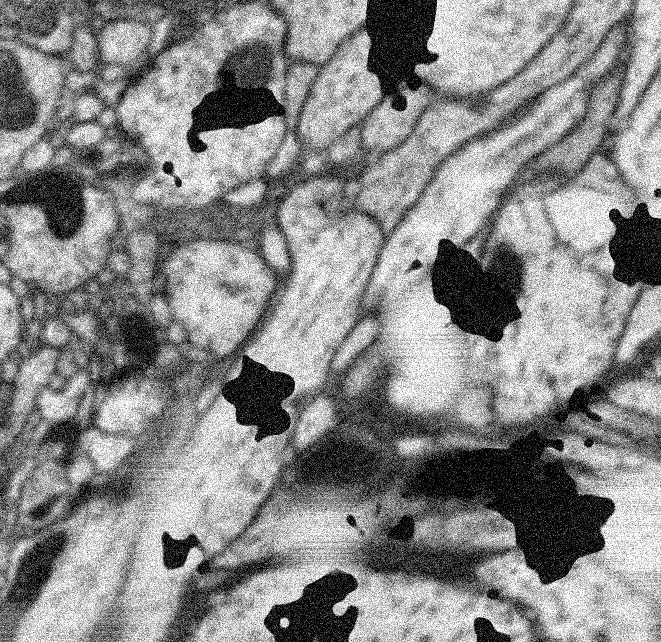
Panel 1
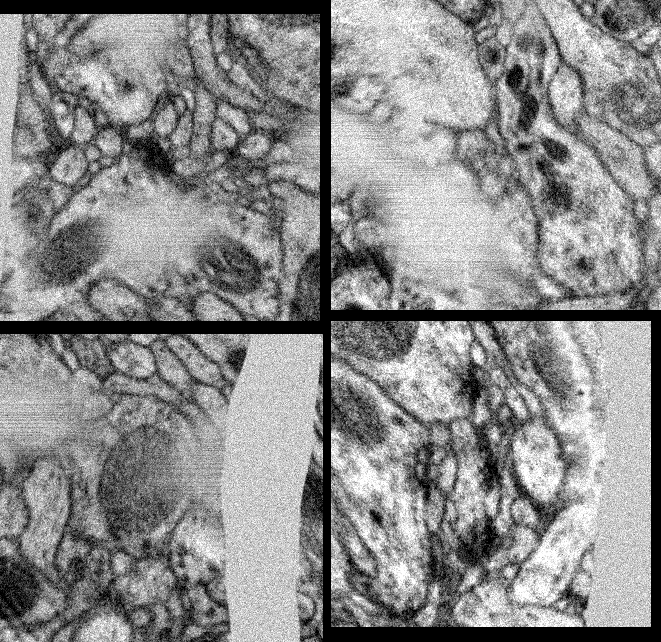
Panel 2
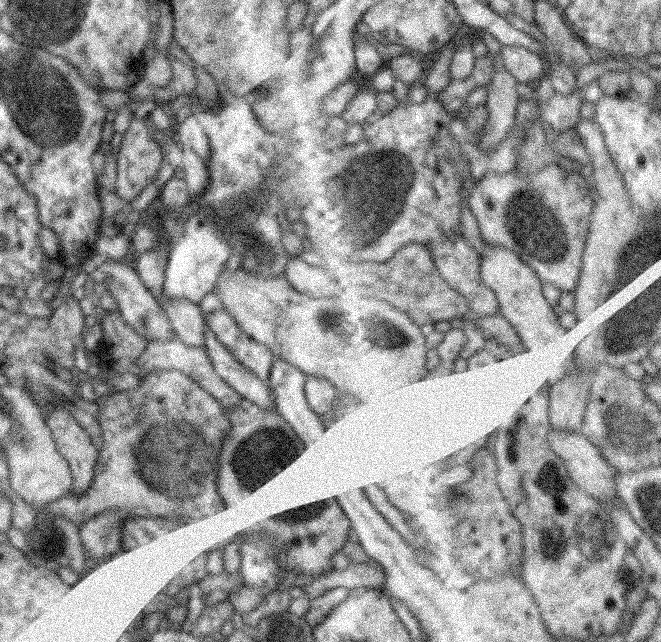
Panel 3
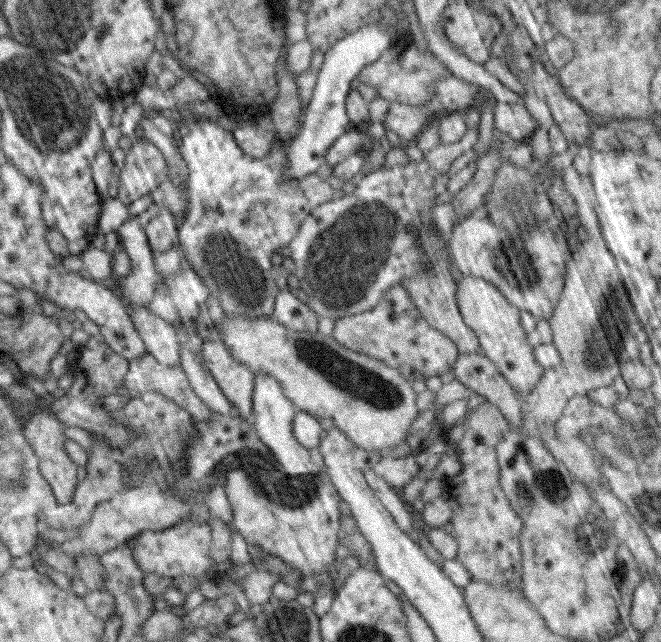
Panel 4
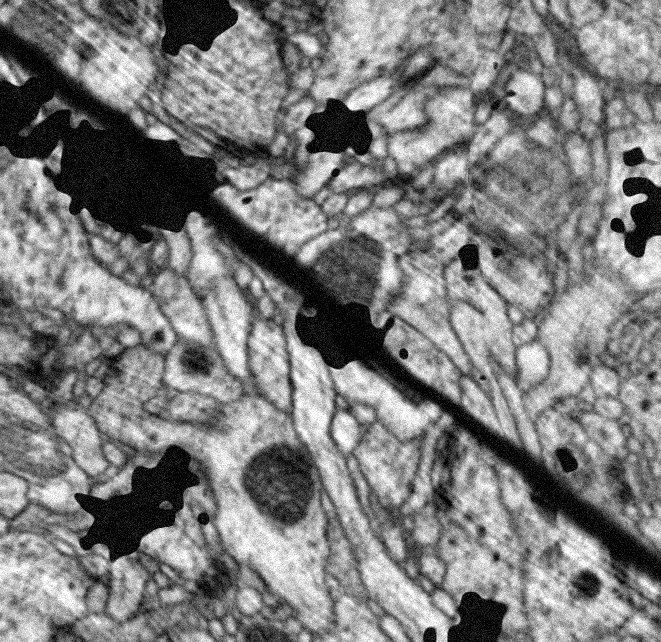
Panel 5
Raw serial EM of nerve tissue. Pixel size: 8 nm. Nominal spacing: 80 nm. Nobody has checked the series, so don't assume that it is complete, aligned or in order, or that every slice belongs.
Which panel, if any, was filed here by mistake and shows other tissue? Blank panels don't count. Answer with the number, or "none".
1

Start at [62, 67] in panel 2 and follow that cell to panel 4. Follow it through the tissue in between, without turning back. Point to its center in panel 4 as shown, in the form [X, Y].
[403, 75]

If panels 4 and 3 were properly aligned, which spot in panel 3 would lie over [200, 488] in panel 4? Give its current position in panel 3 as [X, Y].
[185, 479]

